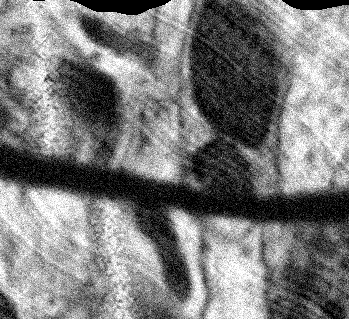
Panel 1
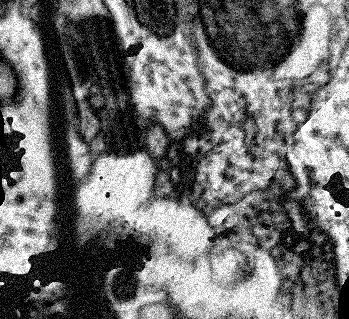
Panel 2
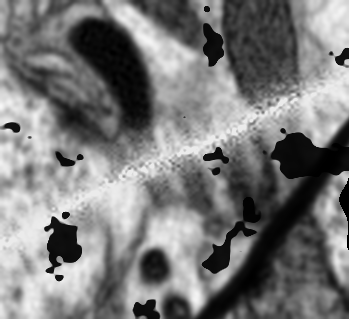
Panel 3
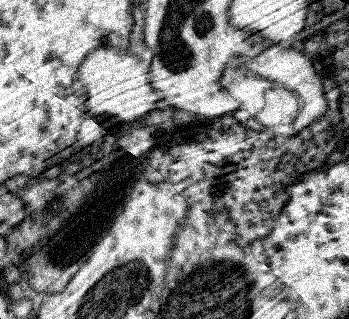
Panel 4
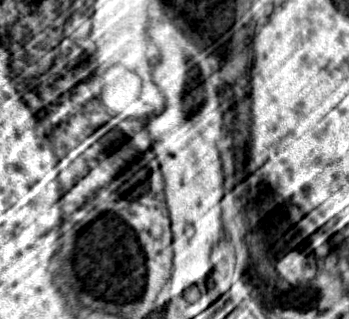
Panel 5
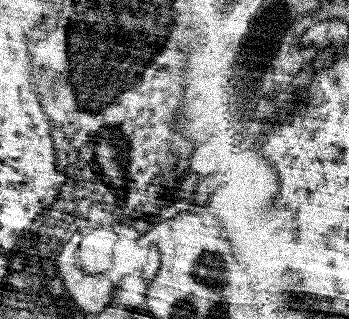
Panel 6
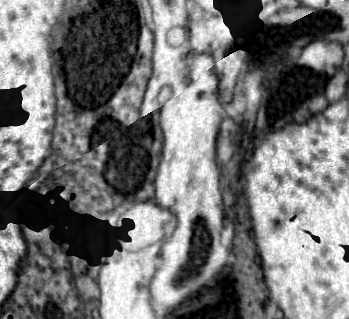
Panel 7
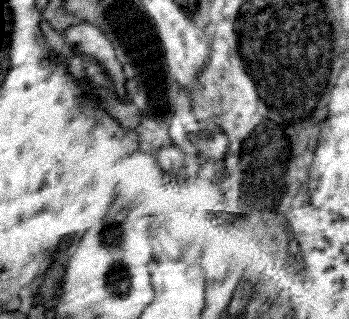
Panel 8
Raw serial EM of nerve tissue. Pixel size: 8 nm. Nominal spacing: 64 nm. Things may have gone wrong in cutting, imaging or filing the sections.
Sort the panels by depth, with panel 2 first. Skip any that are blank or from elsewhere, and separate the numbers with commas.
2, 4, 6, 3, 8, 1, 7, 5

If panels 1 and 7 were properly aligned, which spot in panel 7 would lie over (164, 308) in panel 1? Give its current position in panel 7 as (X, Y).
(206, 303)

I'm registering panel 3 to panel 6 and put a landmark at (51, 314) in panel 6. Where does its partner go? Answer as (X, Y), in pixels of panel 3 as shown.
(273, 281)

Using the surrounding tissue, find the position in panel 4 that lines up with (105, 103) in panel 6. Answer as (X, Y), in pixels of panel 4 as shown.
(223, 257)

